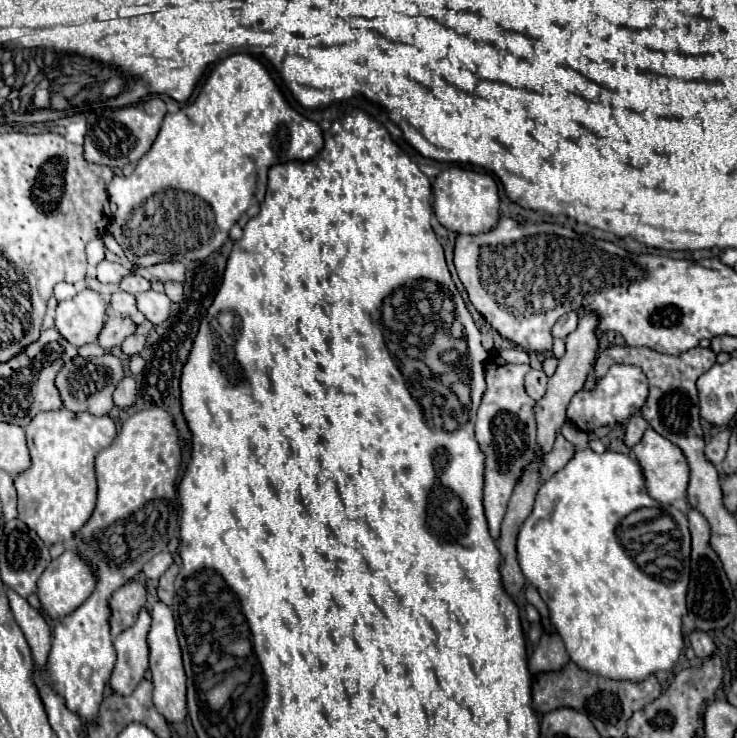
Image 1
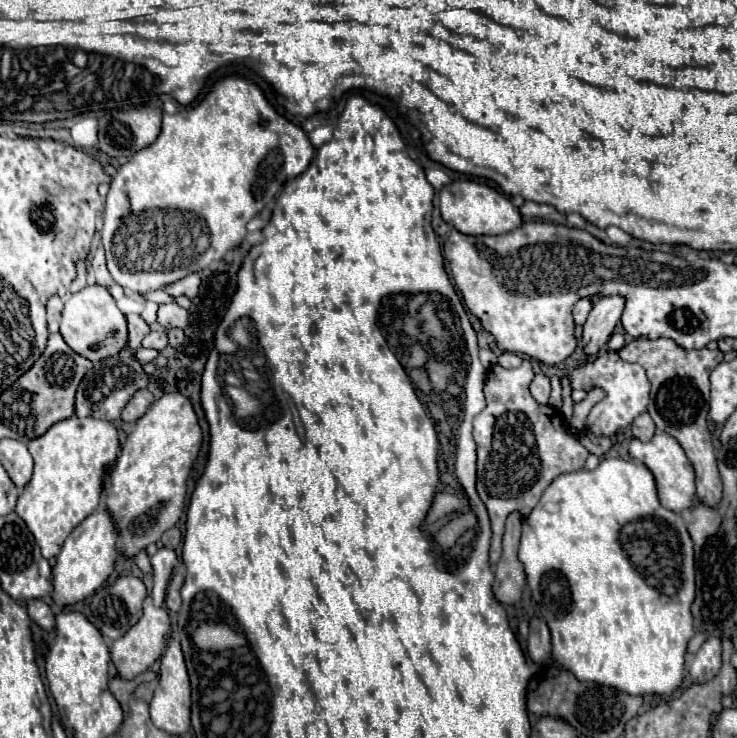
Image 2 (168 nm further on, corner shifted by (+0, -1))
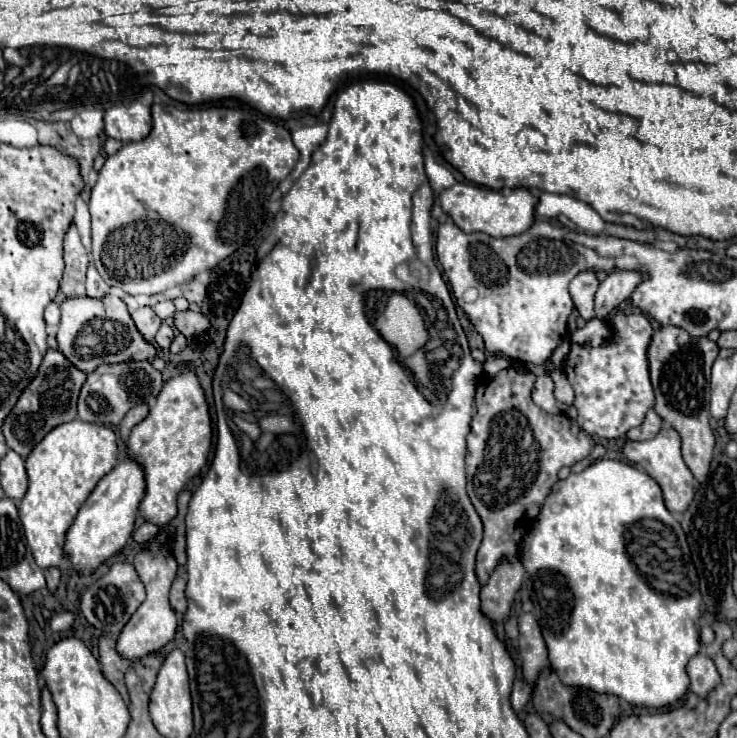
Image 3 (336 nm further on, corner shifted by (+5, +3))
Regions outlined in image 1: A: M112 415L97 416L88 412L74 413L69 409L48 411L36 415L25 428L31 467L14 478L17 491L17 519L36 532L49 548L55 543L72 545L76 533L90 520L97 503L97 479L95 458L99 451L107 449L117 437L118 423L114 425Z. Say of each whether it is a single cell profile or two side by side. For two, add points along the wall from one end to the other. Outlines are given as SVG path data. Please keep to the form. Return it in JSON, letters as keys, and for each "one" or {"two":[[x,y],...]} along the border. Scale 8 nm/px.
{"A":"one"}

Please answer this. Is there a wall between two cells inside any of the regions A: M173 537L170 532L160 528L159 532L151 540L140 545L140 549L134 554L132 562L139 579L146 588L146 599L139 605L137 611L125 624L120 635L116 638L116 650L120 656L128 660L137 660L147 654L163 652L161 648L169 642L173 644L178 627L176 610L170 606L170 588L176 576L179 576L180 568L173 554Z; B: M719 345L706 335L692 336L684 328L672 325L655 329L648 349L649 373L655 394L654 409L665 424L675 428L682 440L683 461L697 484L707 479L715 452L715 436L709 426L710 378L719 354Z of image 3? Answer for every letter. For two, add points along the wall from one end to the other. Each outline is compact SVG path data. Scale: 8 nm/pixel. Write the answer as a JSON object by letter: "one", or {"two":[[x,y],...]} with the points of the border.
{"A":"one","B":"one"}

